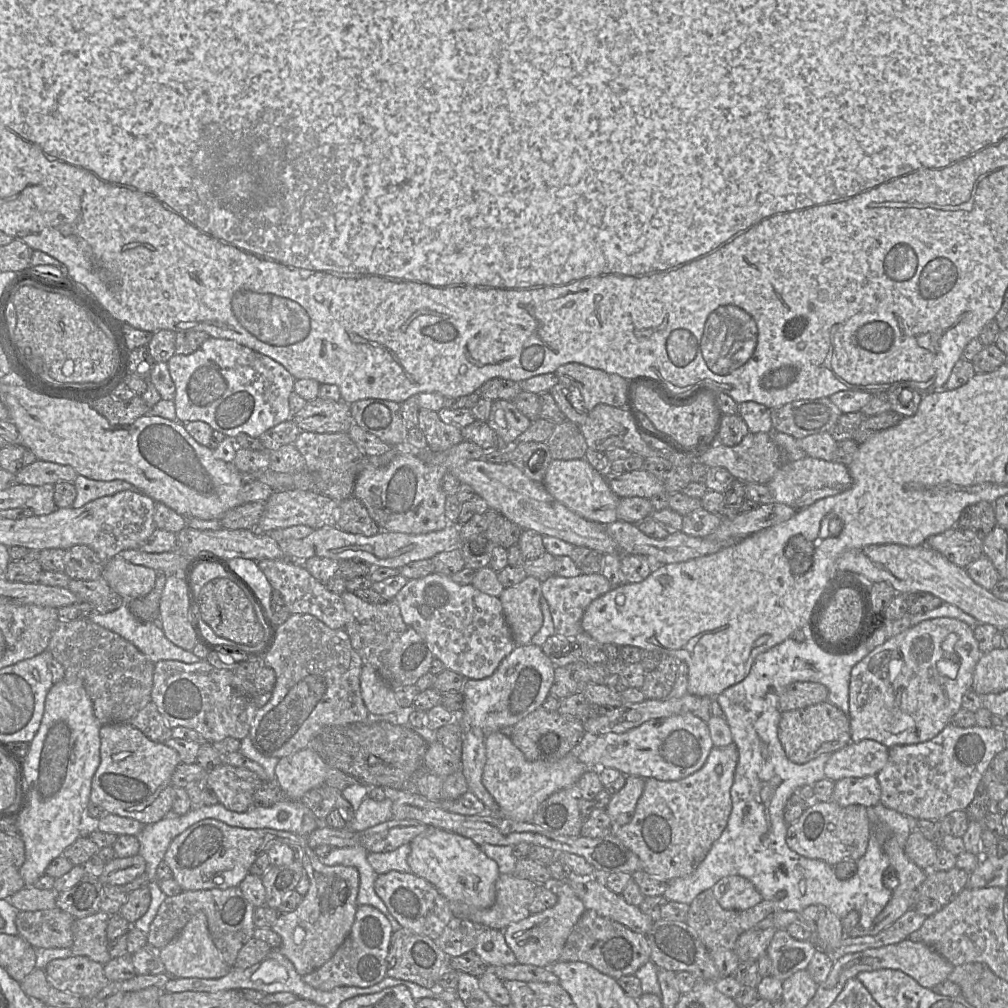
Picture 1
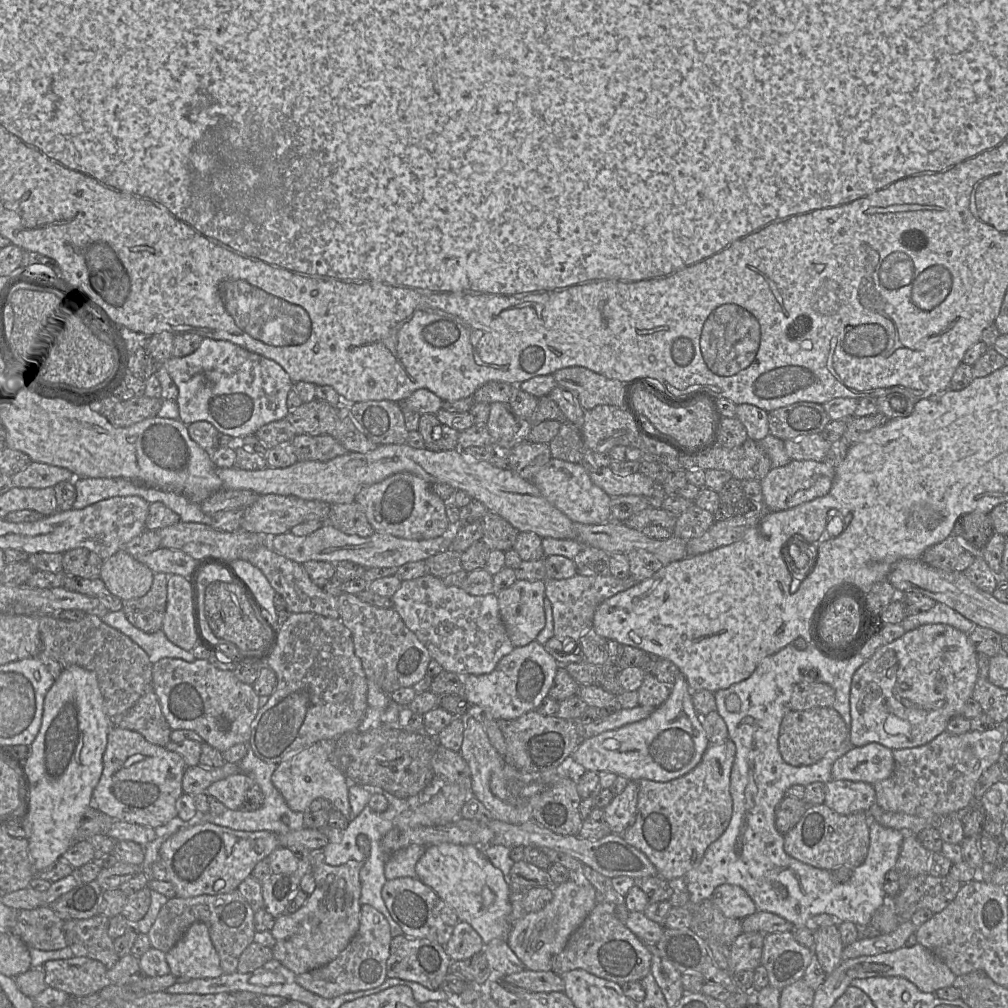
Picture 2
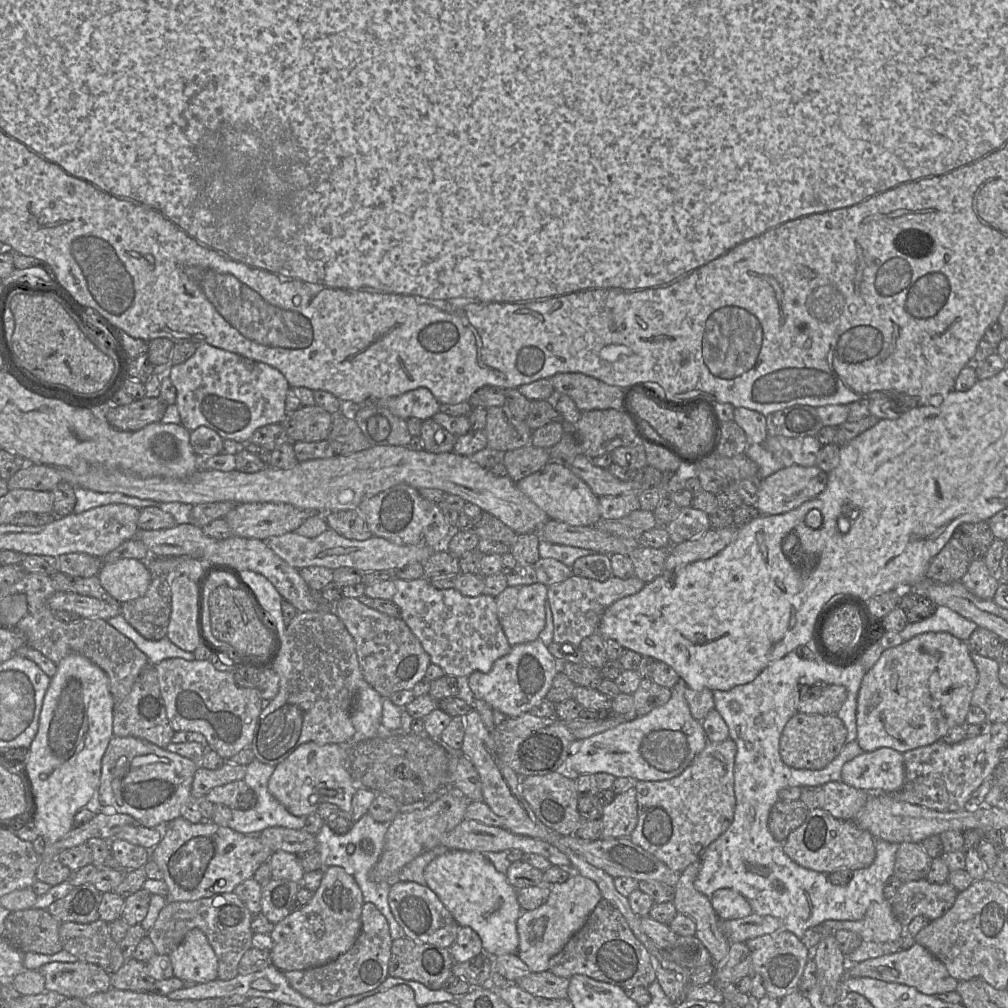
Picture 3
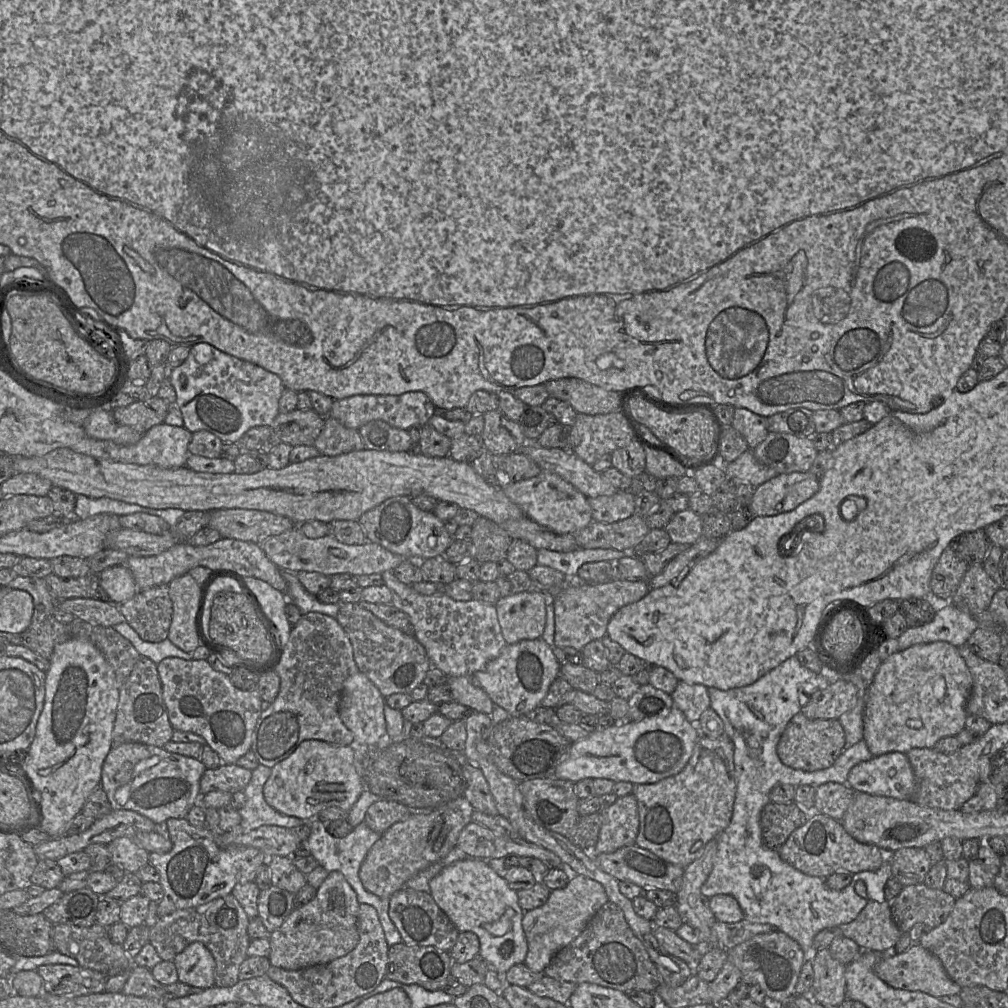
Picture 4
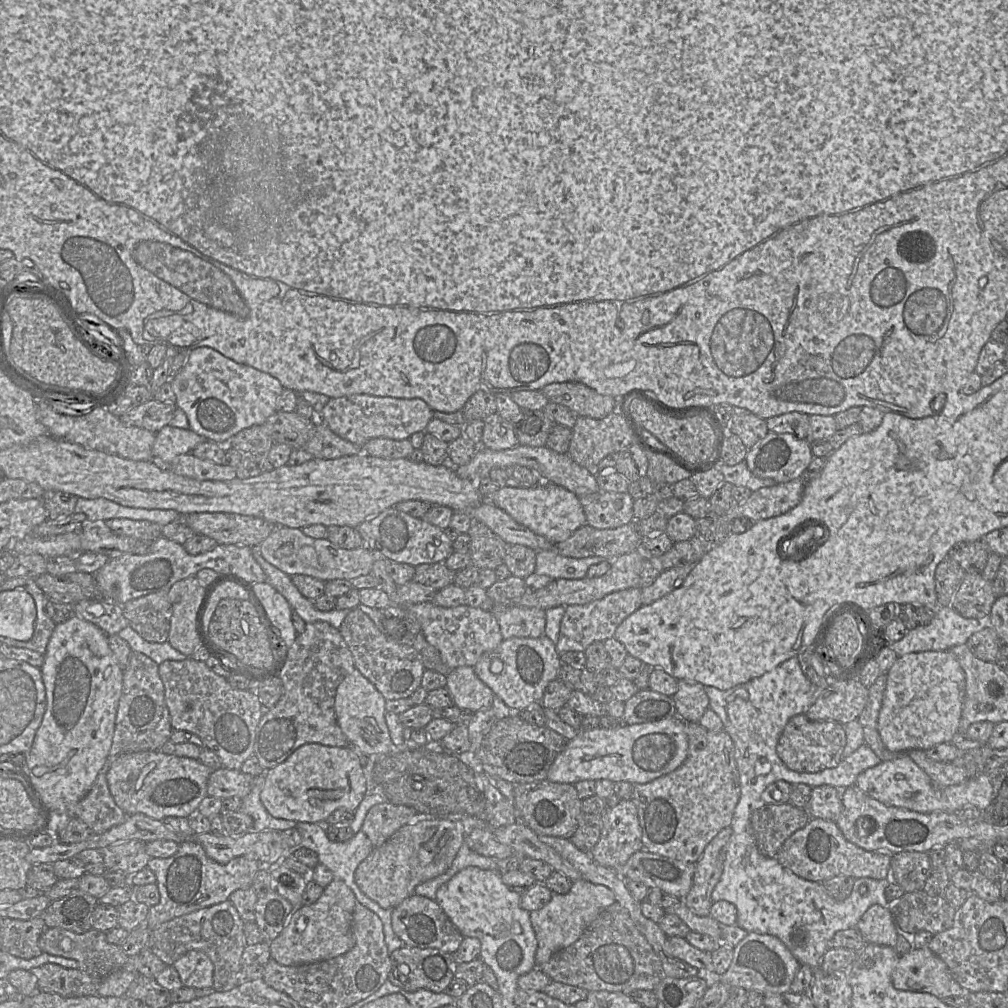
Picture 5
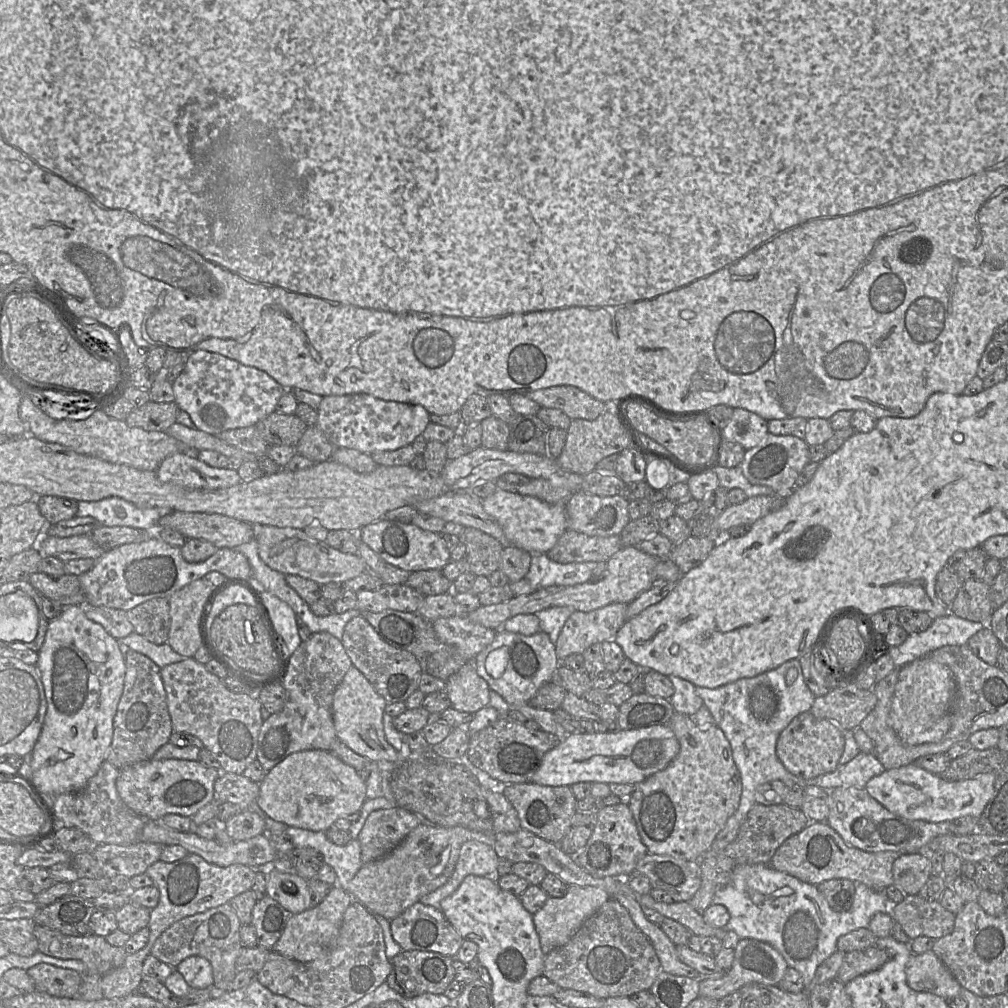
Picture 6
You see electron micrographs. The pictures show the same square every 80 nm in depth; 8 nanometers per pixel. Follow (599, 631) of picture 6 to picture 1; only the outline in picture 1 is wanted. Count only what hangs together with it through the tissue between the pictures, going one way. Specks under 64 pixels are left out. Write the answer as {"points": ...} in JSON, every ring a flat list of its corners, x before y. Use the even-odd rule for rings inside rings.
{"points":[[601,573,581,574,576,577,553,575,541,582,542,596,549,604,555,634,562,638,575,639,582,631,582,618,590,603,614,588]]}

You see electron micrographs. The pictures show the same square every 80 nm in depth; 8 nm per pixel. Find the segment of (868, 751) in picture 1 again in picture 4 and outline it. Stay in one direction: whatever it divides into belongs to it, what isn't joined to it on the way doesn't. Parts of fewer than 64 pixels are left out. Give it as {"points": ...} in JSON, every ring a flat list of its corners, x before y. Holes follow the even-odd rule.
{"points":[[890,752,855,765,847,785,855,792,912,800,915,776,906,753]]}

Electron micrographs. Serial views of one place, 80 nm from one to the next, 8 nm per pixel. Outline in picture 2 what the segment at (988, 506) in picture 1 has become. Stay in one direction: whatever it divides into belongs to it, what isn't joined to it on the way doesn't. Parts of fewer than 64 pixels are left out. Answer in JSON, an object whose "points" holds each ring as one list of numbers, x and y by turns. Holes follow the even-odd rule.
{"points":[[970,512,957,519,952,534,962,543,982,550,995,532,990,513]]}

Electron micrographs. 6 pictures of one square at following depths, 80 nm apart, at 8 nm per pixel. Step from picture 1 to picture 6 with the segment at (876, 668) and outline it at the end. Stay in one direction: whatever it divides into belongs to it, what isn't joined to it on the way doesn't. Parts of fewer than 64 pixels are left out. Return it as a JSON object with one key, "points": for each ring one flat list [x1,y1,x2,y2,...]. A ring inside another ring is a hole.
{"points":[[924,656,899,669,889,725,906,745,939,742,950,727,950,706,956,691,952,671,944,664]]}

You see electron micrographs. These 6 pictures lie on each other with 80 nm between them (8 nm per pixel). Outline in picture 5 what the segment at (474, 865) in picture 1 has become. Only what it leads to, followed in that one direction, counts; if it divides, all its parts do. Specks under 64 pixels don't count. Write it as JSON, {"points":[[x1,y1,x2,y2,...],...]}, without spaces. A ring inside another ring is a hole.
{"points":[[470,866,456,873,436,893,435,901,463,937,480,940,480,957,494,972,502,1000,514,1002,518,978,535,968,537,939,530,912,521,907,520,894,510,890,497,870]]}

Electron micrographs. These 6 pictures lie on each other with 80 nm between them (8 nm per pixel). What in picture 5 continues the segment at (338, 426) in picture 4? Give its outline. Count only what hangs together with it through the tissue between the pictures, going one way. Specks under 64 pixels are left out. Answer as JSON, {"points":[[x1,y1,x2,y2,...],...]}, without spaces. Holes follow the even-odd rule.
{"points":[[319,422,304,449,319,459,334,459,363,452,363,446,341,438,328,426]]}

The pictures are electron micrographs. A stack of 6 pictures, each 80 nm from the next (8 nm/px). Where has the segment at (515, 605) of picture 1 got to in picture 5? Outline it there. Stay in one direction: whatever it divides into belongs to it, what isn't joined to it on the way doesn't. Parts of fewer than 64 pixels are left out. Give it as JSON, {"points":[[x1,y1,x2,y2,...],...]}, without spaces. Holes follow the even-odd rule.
{"points":[[505,606,495,614,503,639,538,638,544,635,545,610,520,606]]}

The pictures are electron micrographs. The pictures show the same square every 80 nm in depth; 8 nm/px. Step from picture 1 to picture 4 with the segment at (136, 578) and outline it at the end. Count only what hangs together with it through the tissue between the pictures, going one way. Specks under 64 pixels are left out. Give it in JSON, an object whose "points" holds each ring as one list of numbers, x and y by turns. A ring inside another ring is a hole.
{"points":[[118,564,99,573,99,582,113,604,122,604,139,591,131,571]]}

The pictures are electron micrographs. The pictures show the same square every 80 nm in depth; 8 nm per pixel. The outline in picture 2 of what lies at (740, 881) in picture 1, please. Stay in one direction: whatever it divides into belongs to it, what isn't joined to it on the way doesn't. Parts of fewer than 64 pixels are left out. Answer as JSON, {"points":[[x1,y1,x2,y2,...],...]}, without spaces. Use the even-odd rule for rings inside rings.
{"points":[[720,885,714,890,711,900,729,918,744,919,758,911,749,894,737,885]]}

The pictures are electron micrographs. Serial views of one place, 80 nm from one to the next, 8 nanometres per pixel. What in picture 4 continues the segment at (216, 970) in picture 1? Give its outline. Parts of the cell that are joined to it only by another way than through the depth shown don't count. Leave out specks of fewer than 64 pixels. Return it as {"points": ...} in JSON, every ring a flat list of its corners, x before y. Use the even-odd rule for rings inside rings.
{"points":[[203,943,189,944,174,958,173,963,178,981,201,989,215,986,215,960]]}

